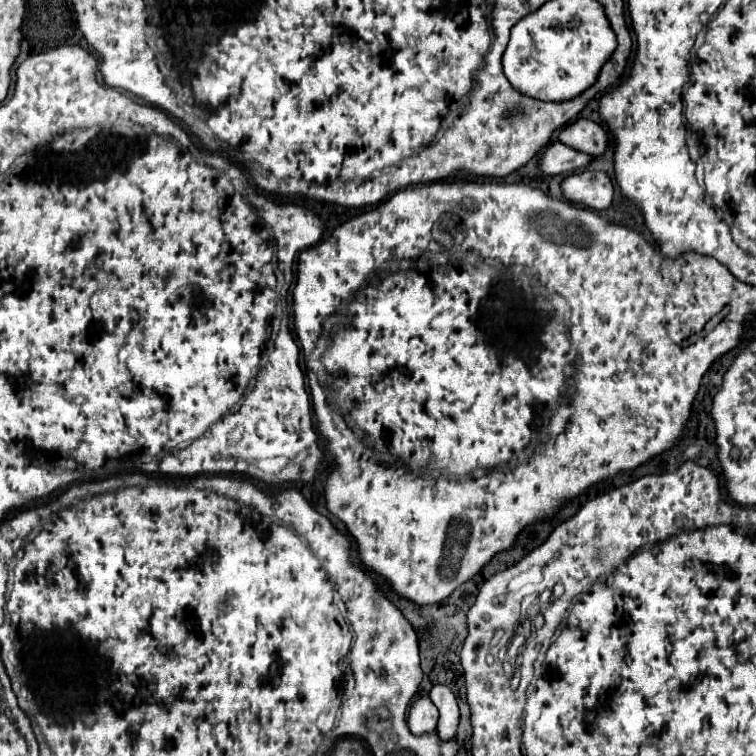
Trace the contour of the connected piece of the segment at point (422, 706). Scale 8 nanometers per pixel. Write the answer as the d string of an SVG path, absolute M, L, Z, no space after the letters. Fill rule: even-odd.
M422 695L418 701L412 703L408 725L414 735L426 735L436 731L438 725L438 709L434 709L434 703L428 695Z

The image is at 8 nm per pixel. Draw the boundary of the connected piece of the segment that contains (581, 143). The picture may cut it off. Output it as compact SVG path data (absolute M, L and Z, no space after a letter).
M576 119L574 123L566 125L558 139L582 153L588 153L588 155L602 155L606 149L608 149L608 133L606 129L592 121L592 119Z

